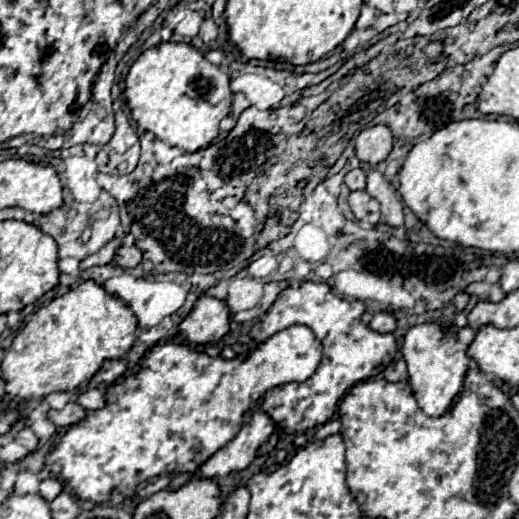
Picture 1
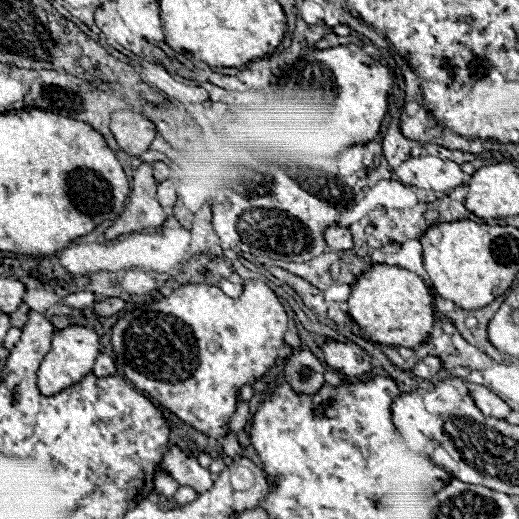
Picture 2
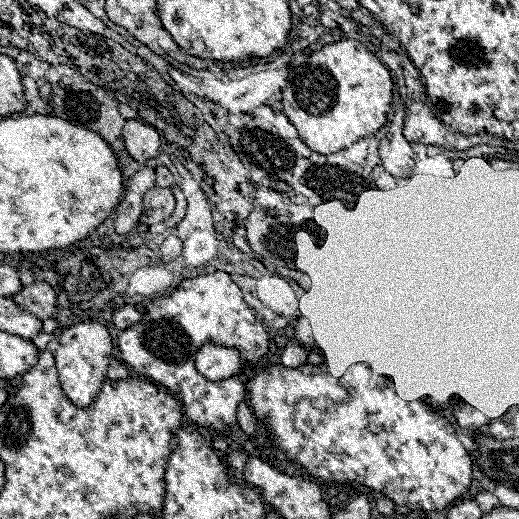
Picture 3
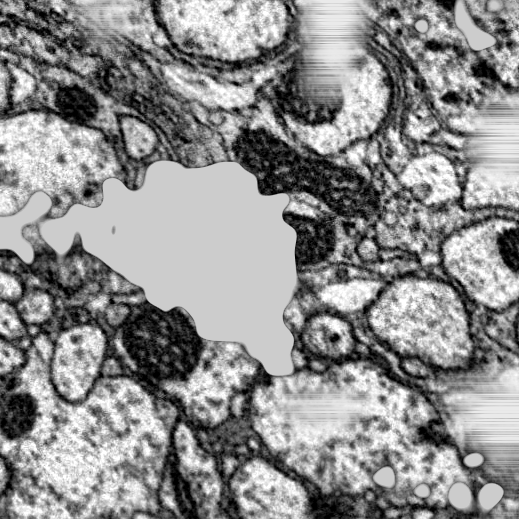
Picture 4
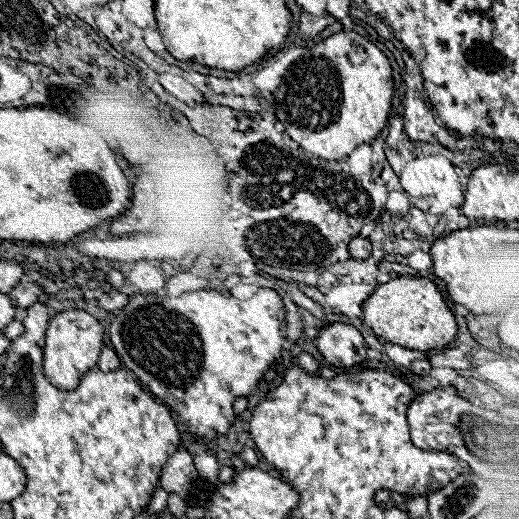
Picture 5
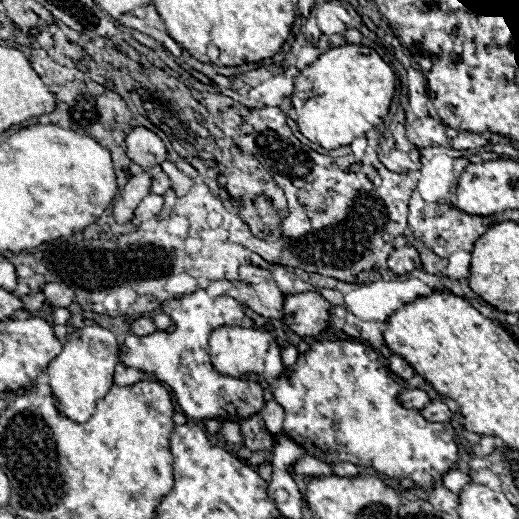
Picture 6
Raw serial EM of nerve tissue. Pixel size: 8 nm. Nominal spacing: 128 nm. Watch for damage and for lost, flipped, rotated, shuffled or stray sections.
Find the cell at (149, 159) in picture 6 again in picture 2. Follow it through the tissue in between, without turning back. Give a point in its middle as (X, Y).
(135, 134)

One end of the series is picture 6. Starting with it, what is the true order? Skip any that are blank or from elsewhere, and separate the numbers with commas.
6, 1, 3, 4, 5, 2

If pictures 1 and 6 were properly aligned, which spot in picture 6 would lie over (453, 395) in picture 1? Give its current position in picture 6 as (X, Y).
(65, 395)

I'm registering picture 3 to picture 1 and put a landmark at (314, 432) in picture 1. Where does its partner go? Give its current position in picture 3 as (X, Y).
(204, 432)

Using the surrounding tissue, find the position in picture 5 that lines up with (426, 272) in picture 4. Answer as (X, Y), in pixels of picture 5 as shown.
(426, 277)

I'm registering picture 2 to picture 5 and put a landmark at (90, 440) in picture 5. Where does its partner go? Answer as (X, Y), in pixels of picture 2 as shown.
(84, 437)

